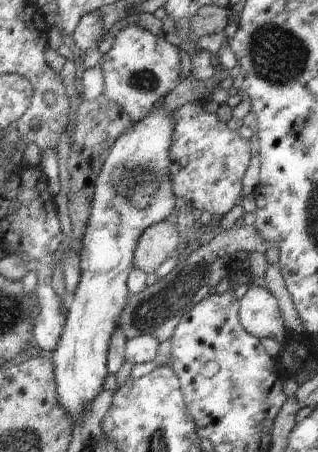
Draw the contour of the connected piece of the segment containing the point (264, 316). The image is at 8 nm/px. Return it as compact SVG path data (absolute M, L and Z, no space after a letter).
M252 283L239 299L239 323L252 336L274 338L282 346L284 325L277 300L264 287Z

